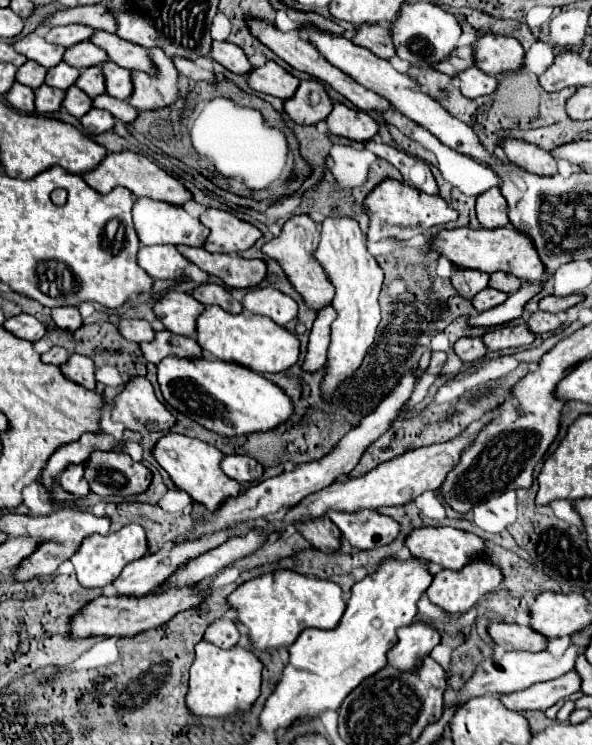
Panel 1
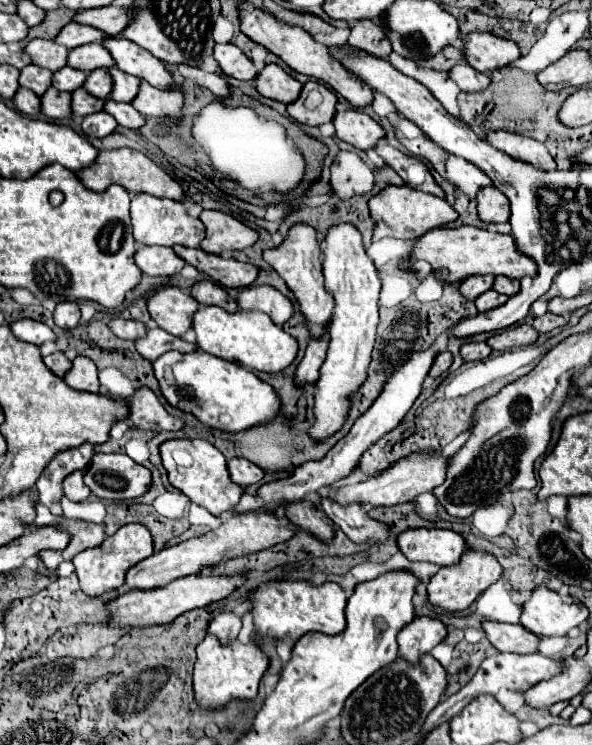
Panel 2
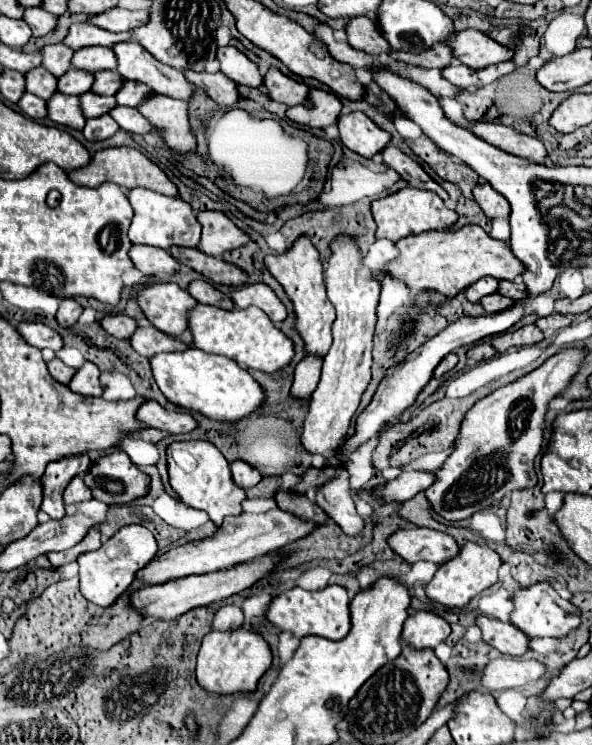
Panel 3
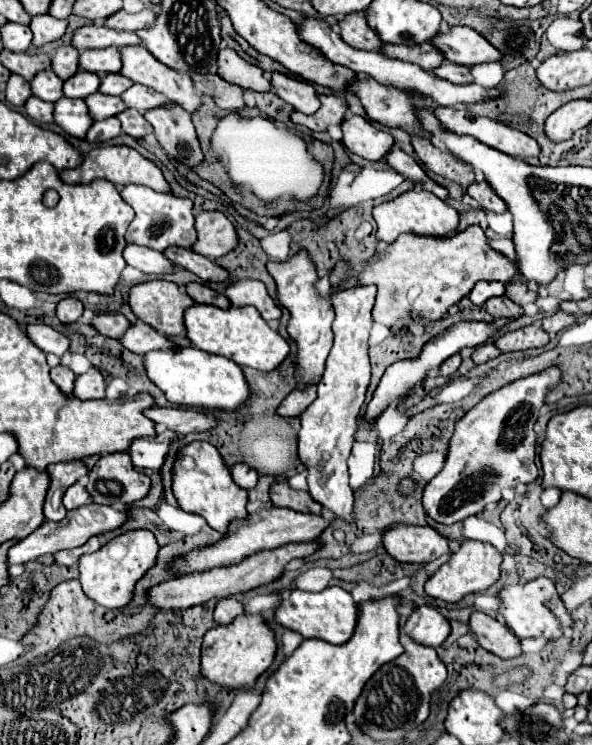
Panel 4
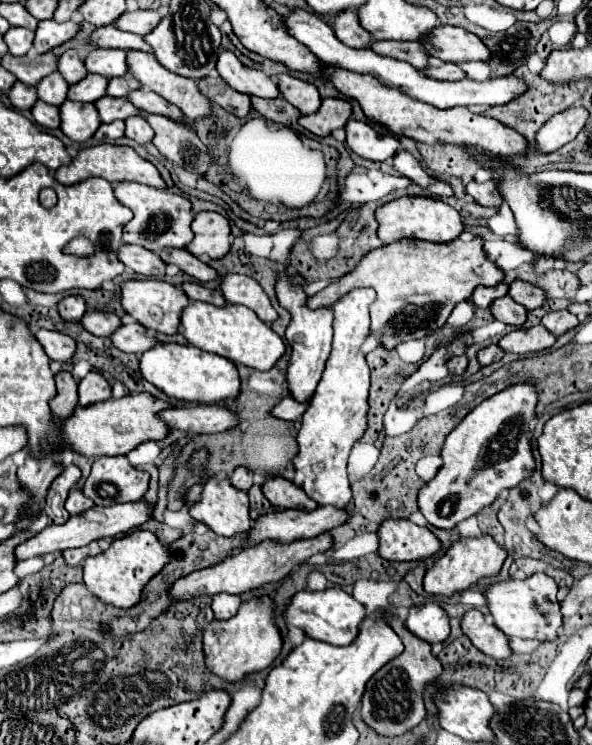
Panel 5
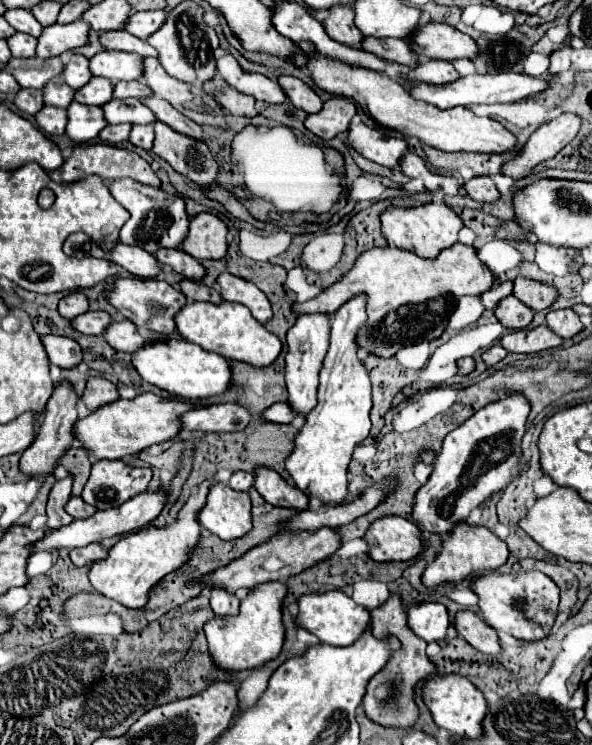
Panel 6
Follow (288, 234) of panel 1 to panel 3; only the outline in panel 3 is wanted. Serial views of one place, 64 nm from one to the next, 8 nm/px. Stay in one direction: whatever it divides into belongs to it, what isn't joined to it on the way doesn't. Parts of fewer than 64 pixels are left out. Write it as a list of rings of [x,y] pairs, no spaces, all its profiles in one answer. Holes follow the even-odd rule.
[[[300,238],[284,256],[266,256],[266,268],[268,272],[282,284],[286,296],[294,304],[296,322],[294,328],[304,340],[304,352],[306,356],[318,356],[324,358],[332,346],[332,332],[330,326],[334,322],[334,308],[332,302],[326,298],[326,288],[322,286],[322,262],[320,254],[308,240]]]

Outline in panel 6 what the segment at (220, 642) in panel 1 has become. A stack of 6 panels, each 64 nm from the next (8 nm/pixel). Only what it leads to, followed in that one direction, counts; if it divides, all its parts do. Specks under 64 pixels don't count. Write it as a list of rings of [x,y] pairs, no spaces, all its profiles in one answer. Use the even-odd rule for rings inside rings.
[[[212,588],[210,590],[210,606],[216,612],[216,616],[234,616],[238,612],[240,600],[230,594],[224,588]]]

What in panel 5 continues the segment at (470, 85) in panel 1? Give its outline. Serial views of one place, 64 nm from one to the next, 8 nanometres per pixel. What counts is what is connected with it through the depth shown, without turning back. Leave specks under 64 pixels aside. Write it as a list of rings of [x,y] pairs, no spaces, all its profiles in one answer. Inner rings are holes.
[[[452,62],[434,64],[430,68],[424,68],[422,72],[424,72],[424,76],[434,78],[434,80],[462,80],[462,78],[466,78],[466,74]]]

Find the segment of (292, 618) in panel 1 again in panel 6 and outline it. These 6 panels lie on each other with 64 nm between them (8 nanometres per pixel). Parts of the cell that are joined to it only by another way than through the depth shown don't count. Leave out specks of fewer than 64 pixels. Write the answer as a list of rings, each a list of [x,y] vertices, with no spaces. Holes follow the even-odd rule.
[[[332,590],[326,594],[306,594],[298,600],[298,606],[300,606],[298,624],[316,634],[324,644],[350,646],[360,638],[362,632],[370,628],[370,612],[340,590]]]

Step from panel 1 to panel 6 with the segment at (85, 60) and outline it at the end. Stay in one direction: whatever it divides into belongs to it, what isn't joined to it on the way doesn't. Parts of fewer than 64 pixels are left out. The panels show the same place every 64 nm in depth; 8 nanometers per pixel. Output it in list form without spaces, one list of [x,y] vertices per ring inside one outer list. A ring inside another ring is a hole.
[[[104,50],[90,60],[90,72],[112,82],[140,80],[144,76],[144,58],[128,52]]]

